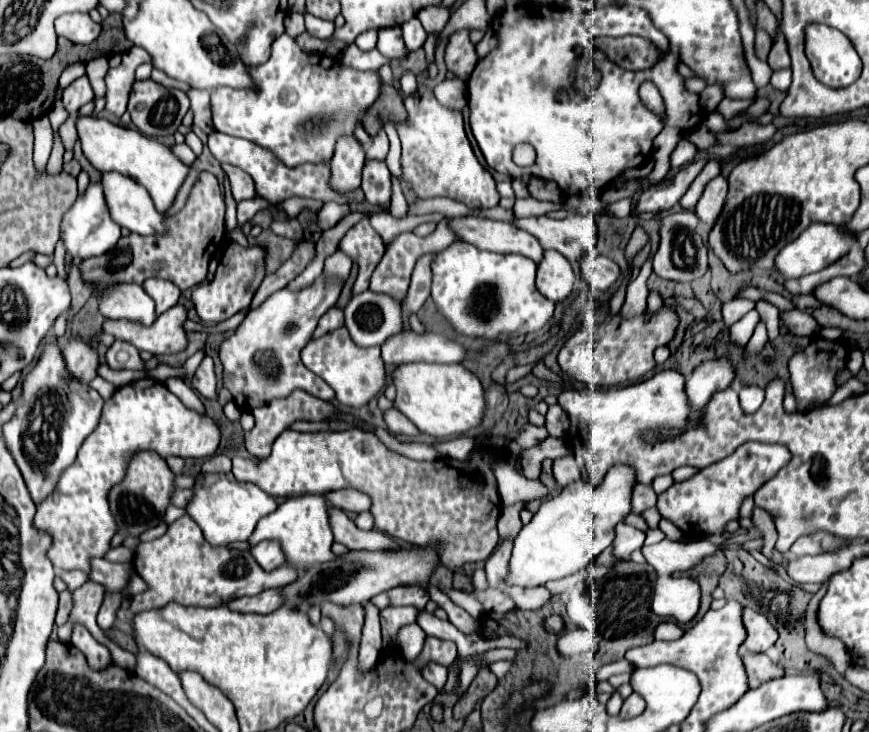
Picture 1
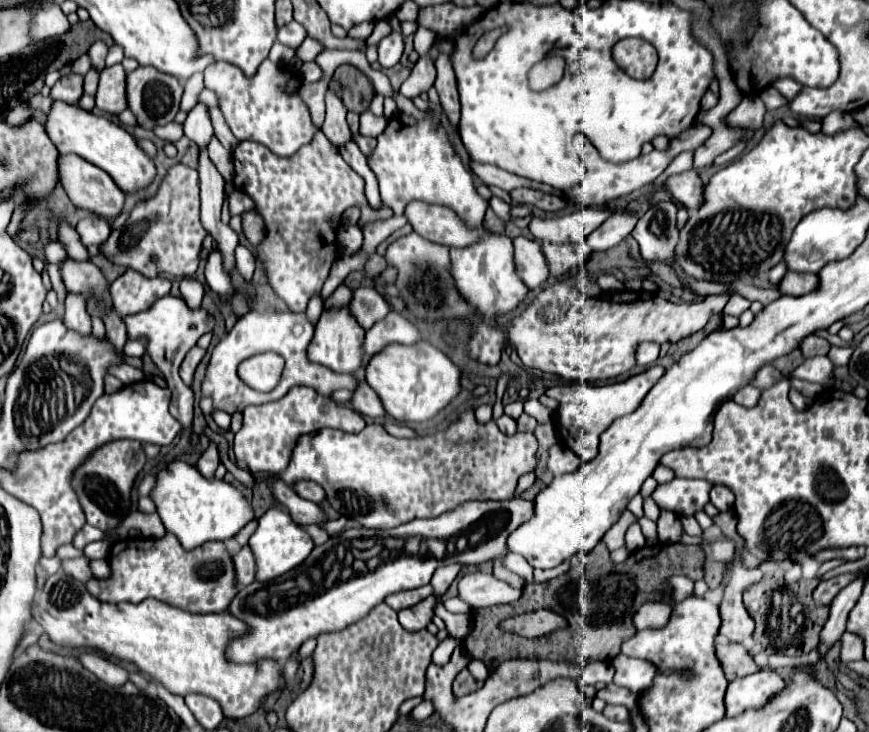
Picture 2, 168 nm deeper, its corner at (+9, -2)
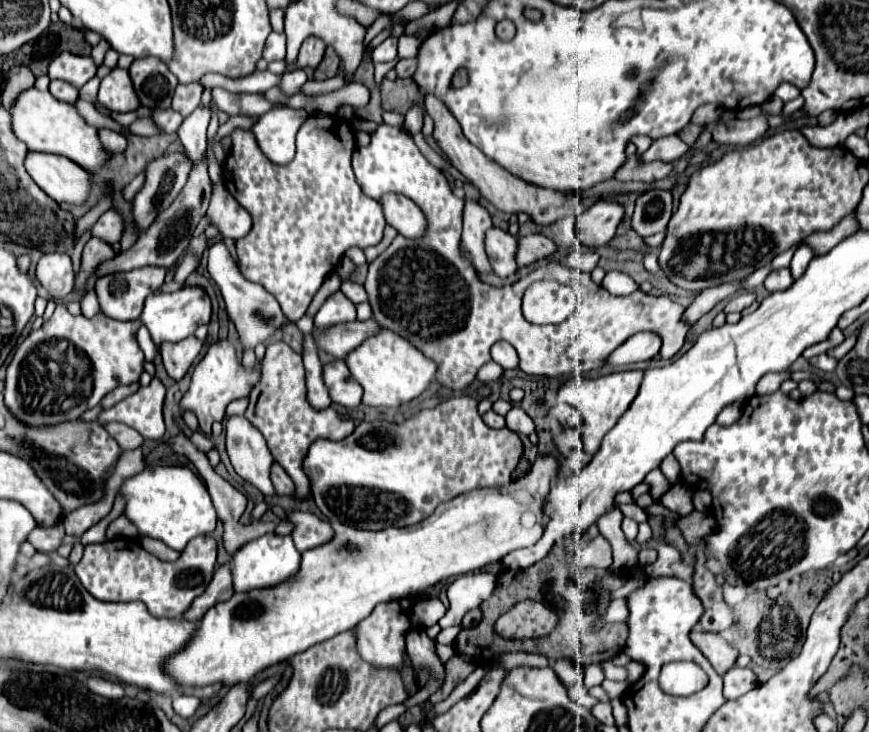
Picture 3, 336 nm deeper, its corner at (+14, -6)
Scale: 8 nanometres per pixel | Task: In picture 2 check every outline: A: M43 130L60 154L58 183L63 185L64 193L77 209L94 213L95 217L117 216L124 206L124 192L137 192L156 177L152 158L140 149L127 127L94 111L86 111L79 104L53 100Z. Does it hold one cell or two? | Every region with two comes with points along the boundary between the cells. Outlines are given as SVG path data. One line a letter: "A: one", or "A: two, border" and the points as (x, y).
A: two, border (60, 155), (63, 153), (78, 154), (99, 166), (115, 185), (124, 191)

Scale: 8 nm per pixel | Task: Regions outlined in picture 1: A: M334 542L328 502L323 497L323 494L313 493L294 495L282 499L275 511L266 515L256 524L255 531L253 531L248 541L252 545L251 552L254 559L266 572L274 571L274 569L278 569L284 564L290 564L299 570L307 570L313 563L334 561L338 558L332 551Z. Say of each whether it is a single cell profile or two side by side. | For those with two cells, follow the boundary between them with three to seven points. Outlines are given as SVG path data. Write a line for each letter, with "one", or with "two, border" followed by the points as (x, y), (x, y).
A: two, border (252, 545), (265, 539), (276, 539), (281, 544), (287, 563)

